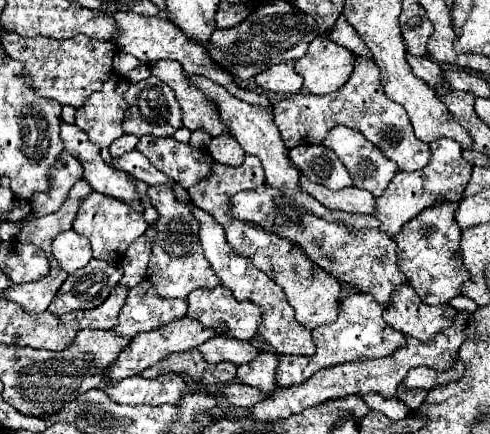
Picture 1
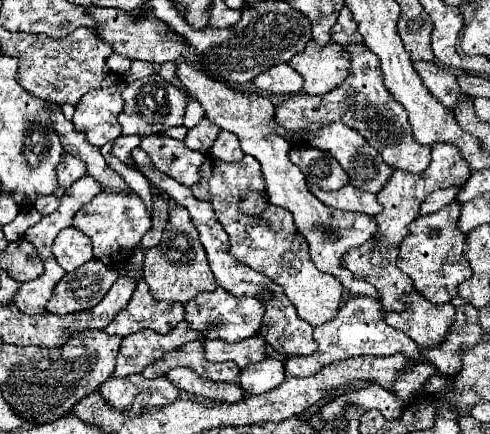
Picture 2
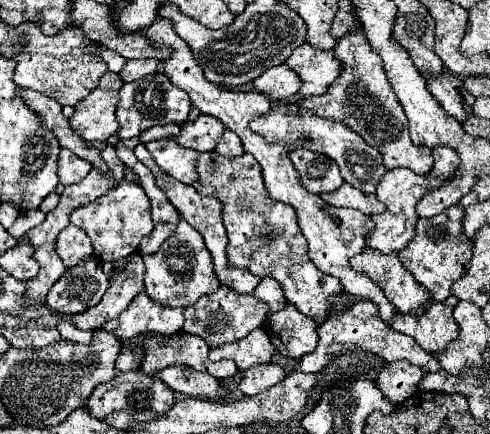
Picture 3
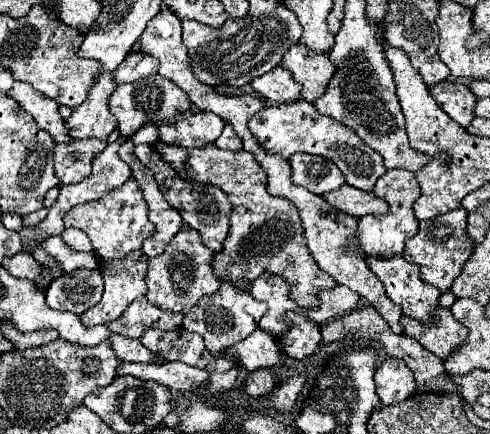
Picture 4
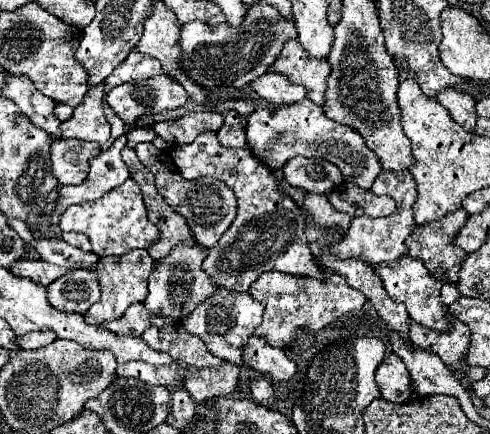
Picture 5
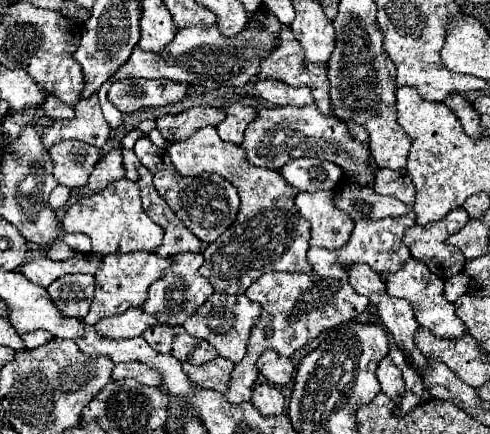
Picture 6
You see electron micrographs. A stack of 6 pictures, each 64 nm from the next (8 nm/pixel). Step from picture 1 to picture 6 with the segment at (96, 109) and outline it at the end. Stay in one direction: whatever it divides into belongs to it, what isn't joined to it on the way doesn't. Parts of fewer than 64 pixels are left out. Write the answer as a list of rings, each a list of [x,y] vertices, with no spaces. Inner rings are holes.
[[[92,94],[90,98],[80,100],[74,106],[76,116],[72,120],[58,120],[54,126],[46,128],[42,134],[44,146],[50,148],[52,144],[64,142],[68,138],[88,142],[96,148],[102,148],[110,136],[110,126],[102,116],[100,104],[98,104],[98,94]]]

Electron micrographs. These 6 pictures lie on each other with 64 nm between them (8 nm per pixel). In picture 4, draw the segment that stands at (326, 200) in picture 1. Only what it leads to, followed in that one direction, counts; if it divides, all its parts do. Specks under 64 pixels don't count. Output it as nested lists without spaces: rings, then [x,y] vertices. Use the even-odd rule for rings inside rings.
[[[348,184],[340,186],[334,192],[328,192],[322,196],[330,206],[348,212],[352,216],[366,216],[366,214],[384,214],[388,212],[388,206],[384,200],[380,200],[374,192],[364,192],[358,188],[352,188]]]

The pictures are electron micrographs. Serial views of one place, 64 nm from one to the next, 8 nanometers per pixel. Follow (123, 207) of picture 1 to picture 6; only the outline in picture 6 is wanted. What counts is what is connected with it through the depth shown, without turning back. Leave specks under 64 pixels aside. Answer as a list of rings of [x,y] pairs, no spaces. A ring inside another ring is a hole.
[[[124,178],[116,184],[110,184],[104,192],[96,196],[88,196],[84,200],[74,202],[62,216],[60,222],[64,232],[82,232],[92,240],[94,254],[122,254],[122,252],[136,252],[146,250],[154,252],[162,244],[162,228],[154,224],[140,204],[138,184]]]

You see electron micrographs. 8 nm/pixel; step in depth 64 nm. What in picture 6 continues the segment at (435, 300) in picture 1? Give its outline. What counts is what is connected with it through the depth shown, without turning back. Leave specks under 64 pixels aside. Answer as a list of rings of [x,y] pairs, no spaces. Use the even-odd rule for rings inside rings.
[[[456,208],[438,222],[430,222],[424,226],[416,224],[408,228],[408,232],[404,234],[404,244],[410,248],[410,254],[416,260],[422,260],[430,268],[432,274],[448,280],[454,274],[462,272],[466,260],[462,260],[462,252],[446,244],[446,240],[460,228],[464,228],[468,220],[470,218],[464,208]]]

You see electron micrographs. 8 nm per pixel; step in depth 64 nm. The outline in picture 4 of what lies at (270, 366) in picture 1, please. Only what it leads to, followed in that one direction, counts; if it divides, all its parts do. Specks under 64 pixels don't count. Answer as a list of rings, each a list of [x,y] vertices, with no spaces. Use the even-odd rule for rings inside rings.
[[[254,370],[248,374],[246,382],[244,382],[244,392],[248,396],[264,396],[264,394],[270,394],[272,388],[276,386],[276,380],[278,380],[278,374],[272,372],[272,370]]]

